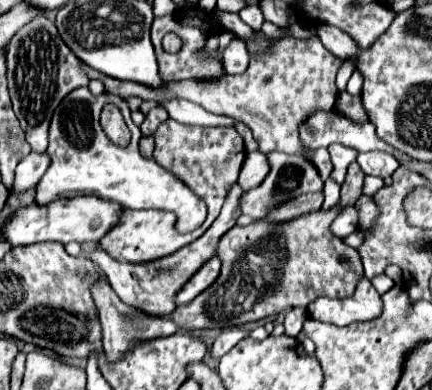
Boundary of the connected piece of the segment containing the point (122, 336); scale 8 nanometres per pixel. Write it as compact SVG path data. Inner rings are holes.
M105 279L97 281L91 287L91 291L93 291L93 299L95 299L99 319L103 325L103 347L111 361L121 359L123 353L127 349L131 349L131 345L135 345L137 341L167 337L167 335L173 335L179 331L179 325L175 325L171 321L171 317L151 317L149 313L139 313L139 309L131 309L131 305L123 305L123 301L119 297L115 297L115 291L111 289L111 285Z

